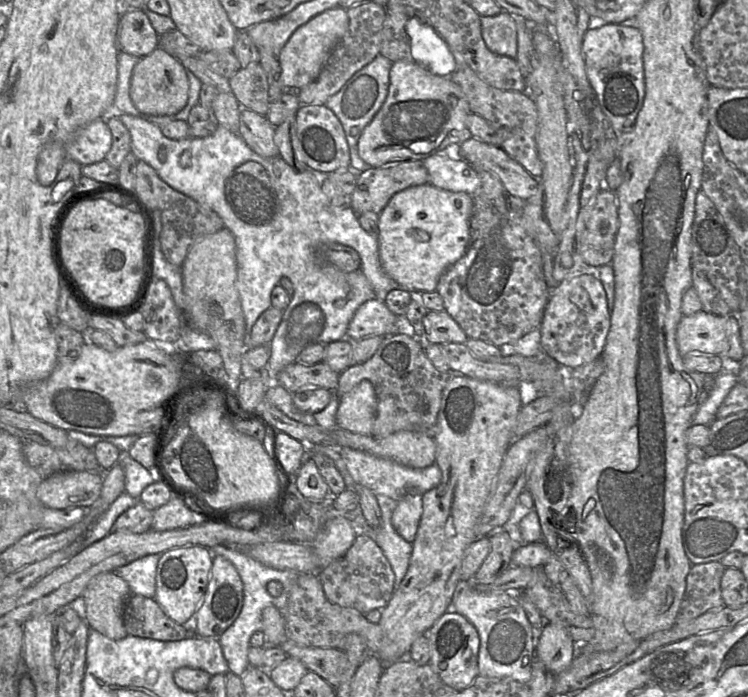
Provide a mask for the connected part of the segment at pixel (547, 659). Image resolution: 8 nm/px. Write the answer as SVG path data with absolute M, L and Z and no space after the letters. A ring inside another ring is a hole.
M545 623L535 643L535 657L553 674L568 669L577 655L578 647L569 634L559 625Z

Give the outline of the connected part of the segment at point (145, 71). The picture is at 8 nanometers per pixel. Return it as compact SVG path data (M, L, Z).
M161 47L151 54L141 57L133 68L130 80L130 97L134 106L142 113L161 116L181 111L187 104L189 81L186 68L175 57Z

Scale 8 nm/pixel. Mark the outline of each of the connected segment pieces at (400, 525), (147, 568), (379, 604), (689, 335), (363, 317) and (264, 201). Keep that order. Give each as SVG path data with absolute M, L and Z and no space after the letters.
M408 494L397 501L392 514L392 525L406 541L413 543L422 516L422 495Z
M160 553L143 556L118 567L114 572L127 582L131 594L154 598L160 556Z
M359 532L342 557L316 573L330 602L345 608L353 608L362 614L377 608L383 609L395 590L394 572L382 549L371 537Z
M704 311L683 315L677 326L676 342L682 356L689 353L726 353L726 317Z
M376 298L362 304L351 319L346 336L350 340L359 340L366 336L389 336L399 332L399 317L389 310L384 301Z
M255 161L236 167L225 182L225 197L243 221L262 225L276 216L279 201L265 168Z

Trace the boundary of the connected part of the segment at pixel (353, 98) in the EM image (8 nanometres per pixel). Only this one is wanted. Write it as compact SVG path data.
M382 54L377 55L373 61L357 71L343 87L337 93L330 96L324 104L333 111L342 124L350 153L349 169L357 176L367 169L374 168L364 162L359 156L358 140L363 129L371 122L387 98L391 67L392 62L389 59L385 58Z

